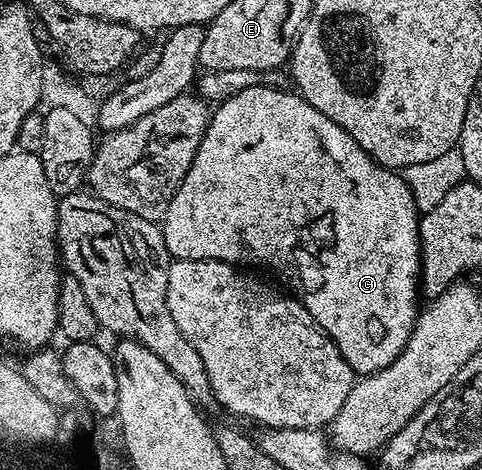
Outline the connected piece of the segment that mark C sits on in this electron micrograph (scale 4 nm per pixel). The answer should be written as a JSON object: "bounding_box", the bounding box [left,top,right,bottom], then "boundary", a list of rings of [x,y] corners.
{"bounding_box":[162,86,420,376],"boundary":[[[262,86],[242,89],[242,93],[230,97],[211,112],[208,128],[198,145],[198,153],[182,185],[168,203],[162,230],[166,249],[172,259],[217,259],[233,265],[257,263],[260,267],[269,267],[285,283],[283,286],[300,300],[316,326],[334,341],[346,365],[350,365],[357,376],[373,375],[375,371],[386,369],[386,365],[393,363],[398,353],[402,353],[413,327],[416,326],[416,291],[418,295],[420,278],[420,215],[403,174],[391,167],[384,167],[381,163],[375,163],[362,149],[362,145],[358,145],[358,141],[354,141],[354,137],[346,133],[346,129],[334,125],[334,121],[330,121],[326,113],[318,113],[314,105],[291,90]]]}

